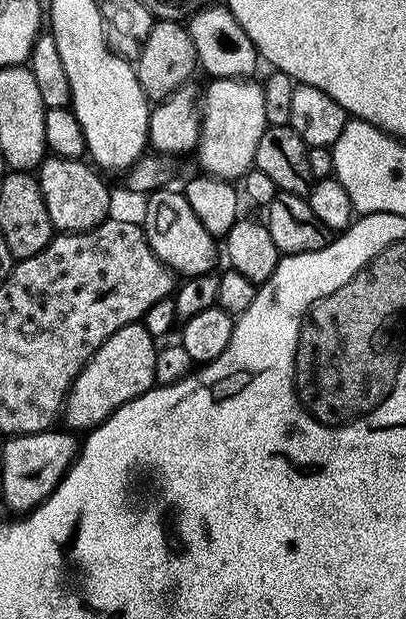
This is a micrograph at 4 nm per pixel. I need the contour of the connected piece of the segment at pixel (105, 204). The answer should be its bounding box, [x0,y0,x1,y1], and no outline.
[37,156,111,232]

